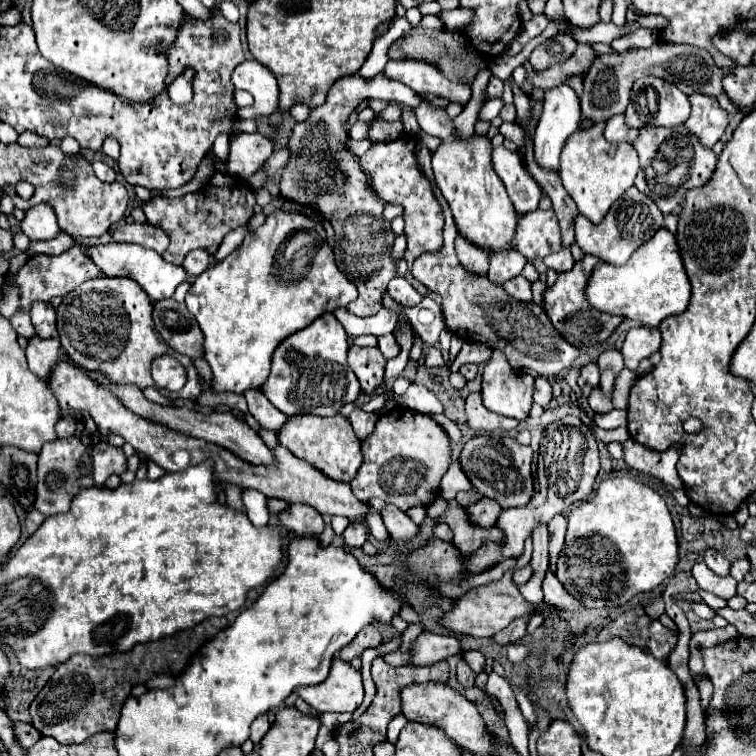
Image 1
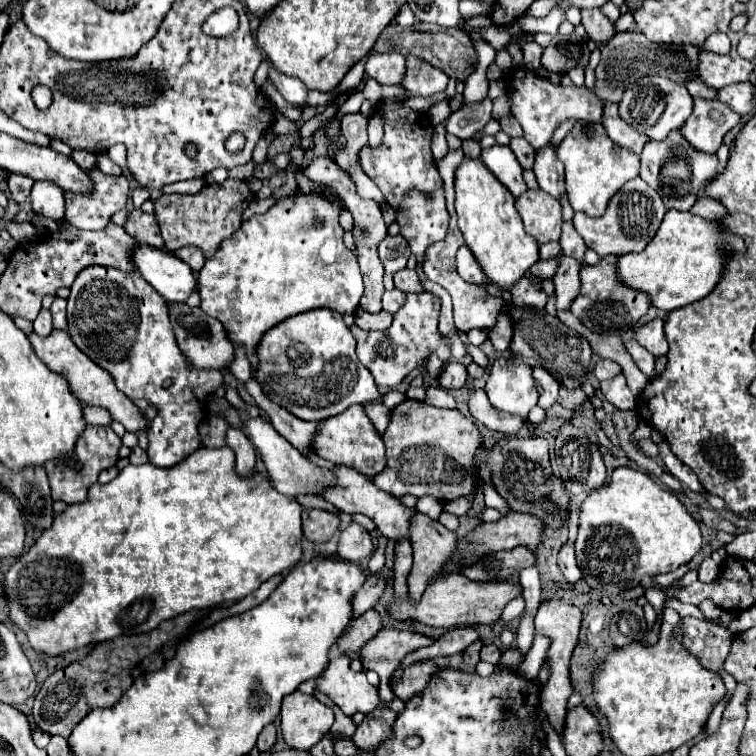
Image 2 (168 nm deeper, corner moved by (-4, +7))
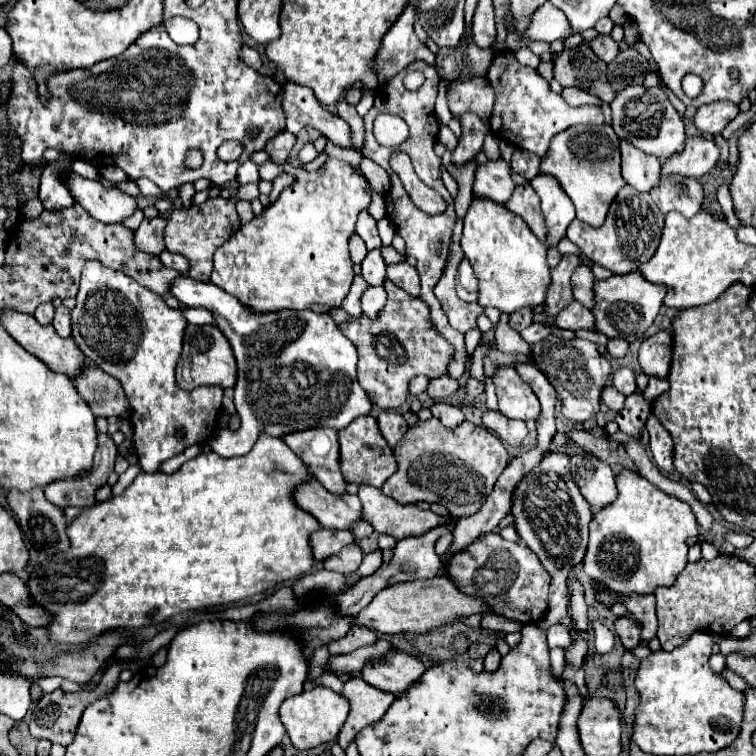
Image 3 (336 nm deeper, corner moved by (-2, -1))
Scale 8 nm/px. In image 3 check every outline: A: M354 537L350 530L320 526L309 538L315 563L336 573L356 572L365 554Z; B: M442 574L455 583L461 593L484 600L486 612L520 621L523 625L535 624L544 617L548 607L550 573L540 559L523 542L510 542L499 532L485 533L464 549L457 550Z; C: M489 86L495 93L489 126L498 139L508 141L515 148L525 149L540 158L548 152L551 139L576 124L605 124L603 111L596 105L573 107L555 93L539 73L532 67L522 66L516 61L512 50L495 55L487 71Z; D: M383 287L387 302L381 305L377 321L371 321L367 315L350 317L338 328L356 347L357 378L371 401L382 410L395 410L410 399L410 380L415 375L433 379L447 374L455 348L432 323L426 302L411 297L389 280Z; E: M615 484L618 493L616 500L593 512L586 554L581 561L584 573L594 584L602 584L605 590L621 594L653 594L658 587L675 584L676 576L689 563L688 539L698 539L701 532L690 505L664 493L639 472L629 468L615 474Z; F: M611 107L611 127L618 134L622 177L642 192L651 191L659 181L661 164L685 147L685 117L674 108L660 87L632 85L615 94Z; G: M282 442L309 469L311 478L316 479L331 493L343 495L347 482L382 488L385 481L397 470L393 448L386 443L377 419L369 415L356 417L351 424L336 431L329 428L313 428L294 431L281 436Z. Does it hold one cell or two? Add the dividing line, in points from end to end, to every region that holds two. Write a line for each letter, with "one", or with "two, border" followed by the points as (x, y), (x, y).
A: two, border (355, 541), (349, 542), (328, 556), (321, 564)
B: one
C: one
D: one
E: one
F: two, border (619, 140), (626, 139), (635, 146), (655, 155), (661, 161)
G: two, border (338, 431), (338, 465), (339, 471), (346, 482)

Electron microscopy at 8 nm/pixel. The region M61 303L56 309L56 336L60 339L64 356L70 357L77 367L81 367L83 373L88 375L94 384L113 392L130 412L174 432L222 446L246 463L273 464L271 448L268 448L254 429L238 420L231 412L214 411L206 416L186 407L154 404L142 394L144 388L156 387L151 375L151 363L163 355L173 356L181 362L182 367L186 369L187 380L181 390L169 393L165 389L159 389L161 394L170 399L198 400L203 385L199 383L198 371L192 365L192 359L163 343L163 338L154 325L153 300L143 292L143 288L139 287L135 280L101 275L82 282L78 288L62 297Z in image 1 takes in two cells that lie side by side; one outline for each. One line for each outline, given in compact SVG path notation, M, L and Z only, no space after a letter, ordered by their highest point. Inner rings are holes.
M122 277L93 278L82 282L78 288L62 297L62 304L56 309L57 333L64 356L87 371L101 372L117 384L134 384L140 389L156 387L151 375L151 363L159 356L170 355L181 362L186 369L187 380L181 390L169 393L159 392L170 399L199 399L203 385L192 359L176 352L157 332L153 320L153 300L143 288L132 279Z
M83 369L83 373L88 375L90 380L94 381L94 384L101 385L104 389L109 389L109 392L113 392L114 396L117 396L118 401L125 405L125 408L129 408L130 412L136 416L144 417L146 420L154 421L154 423L165 426L169 430L174 432L180 432L187 434L192 438L199 438L201 440L207 440L211 444L222 446L233 452L239 459L244 460L246 463L255 465L268 465L273 464L273 452L271 448L265 444L261 436L254 431L248 424L238 420L231 412L213 412L212 414L201 414L199 411L189 410L186 407L175 406L160 406L160 404L154 404L150 400L146 399L146 396L142 394L143 389L138 388L134 384L117 384L102 375L101 372L87 371Z

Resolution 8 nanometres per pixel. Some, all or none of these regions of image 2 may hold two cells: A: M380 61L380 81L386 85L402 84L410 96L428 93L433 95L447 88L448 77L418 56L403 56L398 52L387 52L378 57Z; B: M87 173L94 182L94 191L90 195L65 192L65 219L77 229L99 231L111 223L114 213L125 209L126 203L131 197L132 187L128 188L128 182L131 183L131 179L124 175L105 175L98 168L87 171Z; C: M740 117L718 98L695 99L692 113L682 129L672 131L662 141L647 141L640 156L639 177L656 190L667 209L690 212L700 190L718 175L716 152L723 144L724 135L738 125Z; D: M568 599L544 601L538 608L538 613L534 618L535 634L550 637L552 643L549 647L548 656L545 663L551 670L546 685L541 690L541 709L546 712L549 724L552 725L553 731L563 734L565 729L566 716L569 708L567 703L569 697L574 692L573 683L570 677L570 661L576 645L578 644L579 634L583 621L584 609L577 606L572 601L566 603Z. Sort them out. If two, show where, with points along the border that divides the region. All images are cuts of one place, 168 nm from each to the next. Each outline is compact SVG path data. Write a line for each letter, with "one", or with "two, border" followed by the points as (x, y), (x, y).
A: two, border (405, 56), (404, 76), (401, 83)
B: one
C: two, border (680, 130), (679, 132), (685, 140), (697, 150), (715, 154)
D: one

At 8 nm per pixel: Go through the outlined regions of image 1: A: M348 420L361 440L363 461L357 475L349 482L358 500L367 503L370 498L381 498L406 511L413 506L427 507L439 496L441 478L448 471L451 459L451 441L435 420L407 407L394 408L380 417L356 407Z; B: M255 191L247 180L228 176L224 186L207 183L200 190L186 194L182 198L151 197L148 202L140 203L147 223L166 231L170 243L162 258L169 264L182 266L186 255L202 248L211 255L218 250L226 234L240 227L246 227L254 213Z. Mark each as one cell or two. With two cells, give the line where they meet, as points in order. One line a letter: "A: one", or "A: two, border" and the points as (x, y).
A: two, border (379, 417), (373, 429), (361, 441)
B: one

